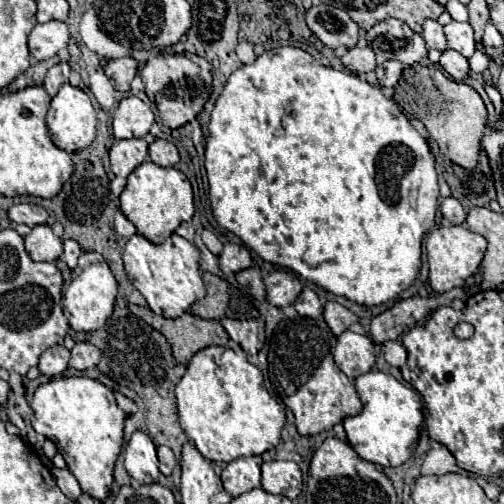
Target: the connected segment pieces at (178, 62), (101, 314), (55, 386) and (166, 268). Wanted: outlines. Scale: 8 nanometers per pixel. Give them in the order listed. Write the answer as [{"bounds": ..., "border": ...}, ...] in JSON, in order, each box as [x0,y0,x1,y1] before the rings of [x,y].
[{"bounds":[140,52,212,128],"border":[[[160,52],[152,56],[146,66],[140,70],[142,82],[146,84],[146,96],[156,100],[156,108],[160,112],[162,122],[168,128],[180,128],[190,122],[192,112],[198,114],[200,108],[206,104],[208,96],[212,94],[212,68],[210,62],[186,54],[172,54],[172,52]]]},{"bounds":[62,252,118,332],"border":[[[82,252],[78,266],[72,270],[72,280],[68,284],[68,290],[64,288],[62,296],[62,310],[70,326],[78,332],[92,332],[106,324],[114,310],[114,300],[118,294],[118,284],[108,268],[108,262],[98,252]]]},{"bounds":[32,378,126,500],"border":[[[52,378],[40,384],[32,398],[32,426],[38,434],[56,442],[68,470],[78,480],[82,492],[104,500],[110,492],[114,462],[122,450],[122,430],[126,414],[118,408],[112,390],[92,378]]]},{"bounds":[122,234,206,318],"border":[[[134,234],[122,254],[124,268],[134,288],[146,298],[148,308],[164,318],[178,318],[190,310],[190,306],[206,296],[206,288],[200,272],[200,250],[178,234],[172,234],[164,244],[152,244],[142,234]]]}]

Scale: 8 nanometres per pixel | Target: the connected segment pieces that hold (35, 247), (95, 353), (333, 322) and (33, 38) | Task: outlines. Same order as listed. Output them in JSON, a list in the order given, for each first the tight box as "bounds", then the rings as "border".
[{"bounds":[24,224,62,262],"border":[[[48,224],[34,226],[24,242],[26,252],[36,262],[56,262],[62,256],[62,240],[52,232]]]},{"bounds":[70,342,100,370],"border":[[[78,342],[72,348],[70,366],[74,366],[76,370],[94,368],[98,362],[100,362],[100,350],[94,344],[90,344],[90,342]]]},{"bounds":[324,302,358,336],"border":[[[328,302],[324,306],[324,320],[334,336],[340,336],[344,330],[348,330],[350,324],[358,322],[358,318],[338,302]]]},{"bounds":[28,20,68,60],"border":[[[52,20],[46,24],[36,24],[28,36],[30,54],[36,60],[48,60],[68,46],[68,26],[64,22]]]}]

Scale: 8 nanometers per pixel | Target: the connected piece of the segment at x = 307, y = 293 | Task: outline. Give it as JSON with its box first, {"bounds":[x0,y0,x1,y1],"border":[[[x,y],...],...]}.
{"bounds":[294,288,322,316],"border":[[[310,288],[302,290],[302,294],[294,302],[294,308],[300,316],[322,316],[322,304],[318,302],[318,296]]]}

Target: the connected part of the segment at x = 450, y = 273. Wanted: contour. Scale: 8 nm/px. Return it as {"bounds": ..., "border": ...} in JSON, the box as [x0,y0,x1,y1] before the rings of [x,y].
{"bounds":[426,226,486,292],"border":[[[442,226],[428,234],[426,238],[428,266],[430,266],[430,286],[436,292],[448,292],[462,286],[468,276],[472,276],[486,252],[486,238],[468,230],[466,226]]]}

